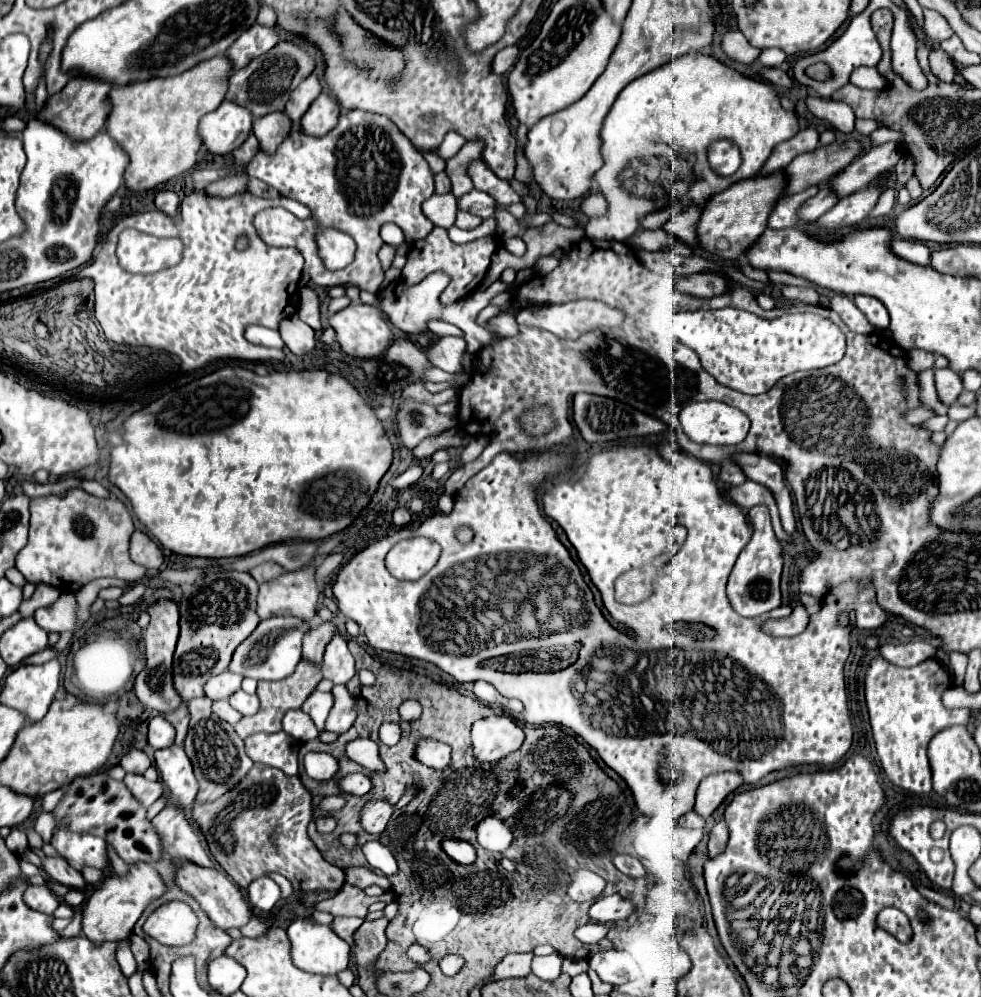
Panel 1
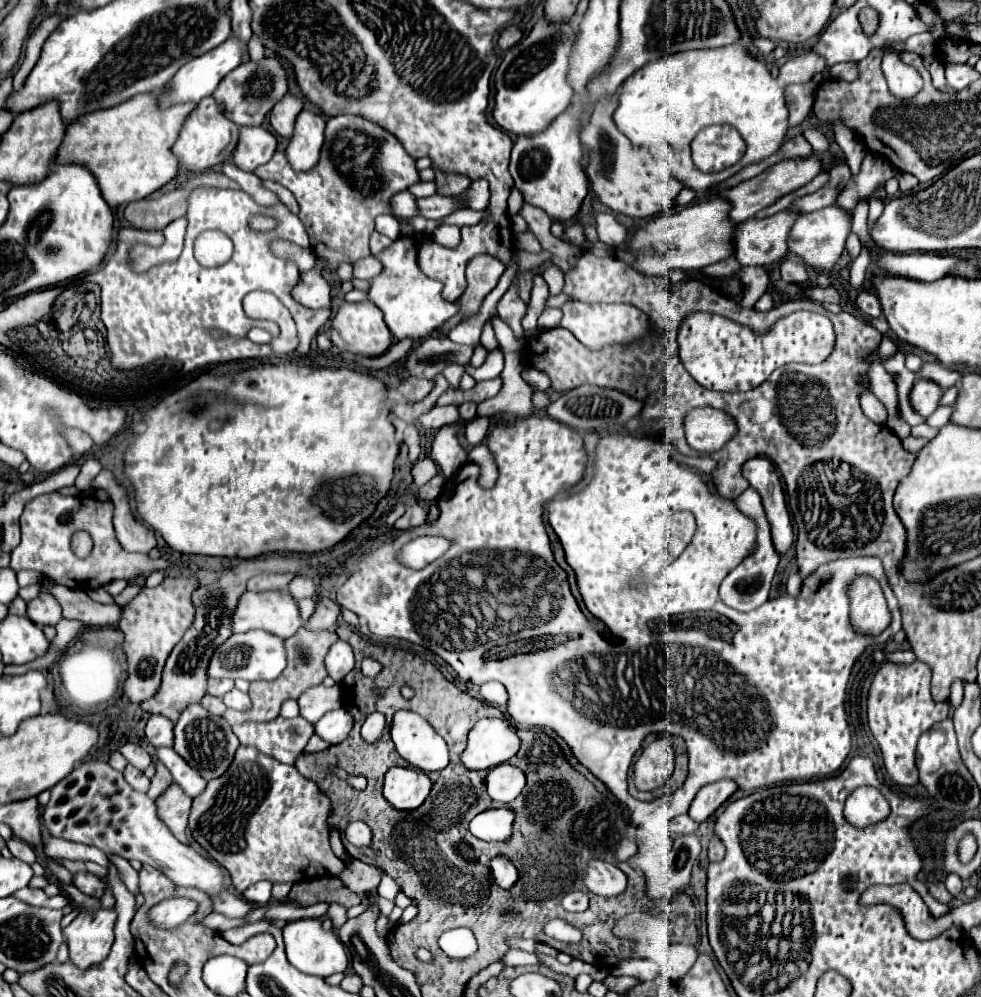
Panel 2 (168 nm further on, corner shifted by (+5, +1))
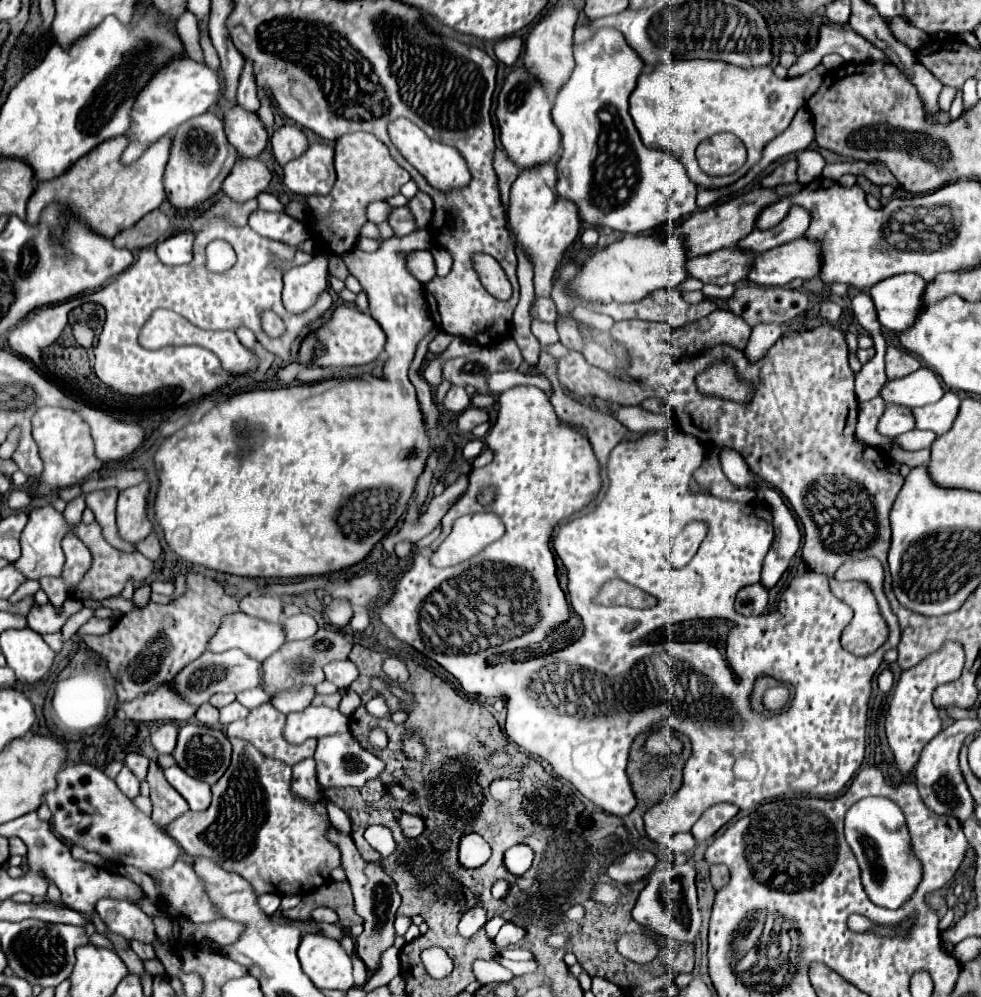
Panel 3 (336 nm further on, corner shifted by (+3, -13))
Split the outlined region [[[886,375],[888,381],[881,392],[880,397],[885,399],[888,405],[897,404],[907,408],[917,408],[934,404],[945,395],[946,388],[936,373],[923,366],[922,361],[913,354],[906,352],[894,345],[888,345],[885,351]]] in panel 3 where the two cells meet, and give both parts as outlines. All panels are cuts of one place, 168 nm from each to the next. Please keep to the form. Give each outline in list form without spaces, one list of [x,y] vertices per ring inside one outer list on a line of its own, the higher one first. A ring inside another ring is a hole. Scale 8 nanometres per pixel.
[[[888,345],[885,351],[886,375],[888,379],[903,378],[923,366],[922,361],[913,354],[894,345]]]
[[[922,366],[903,378],[888,379],[880,397],[888,405],[897,404],[917,408],[934,404],[945,395],[946,388],[936,373]]]

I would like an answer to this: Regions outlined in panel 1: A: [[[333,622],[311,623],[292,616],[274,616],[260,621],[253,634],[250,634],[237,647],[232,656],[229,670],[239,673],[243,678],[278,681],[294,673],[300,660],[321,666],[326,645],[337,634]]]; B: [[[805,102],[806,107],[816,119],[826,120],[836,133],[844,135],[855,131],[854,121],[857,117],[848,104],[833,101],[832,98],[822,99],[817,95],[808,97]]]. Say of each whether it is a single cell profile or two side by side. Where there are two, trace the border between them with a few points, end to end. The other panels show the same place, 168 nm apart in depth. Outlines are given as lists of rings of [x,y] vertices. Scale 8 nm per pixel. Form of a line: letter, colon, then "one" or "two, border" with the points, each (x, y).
A: two, border (314, 624), (304, 636), (300, 653), (301, 659)
B: one

